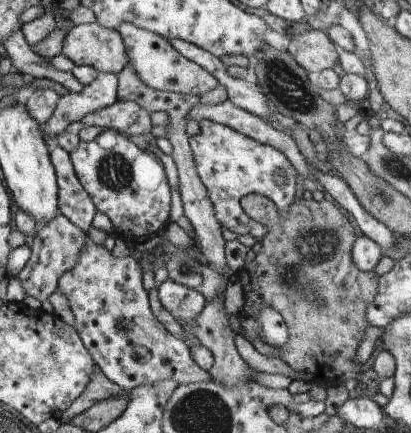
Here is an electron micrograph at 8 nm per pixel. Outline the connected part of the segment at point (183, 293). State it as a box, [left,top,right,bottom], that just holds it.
[156,278,206,331]

